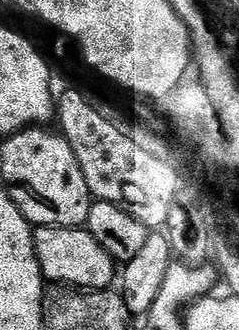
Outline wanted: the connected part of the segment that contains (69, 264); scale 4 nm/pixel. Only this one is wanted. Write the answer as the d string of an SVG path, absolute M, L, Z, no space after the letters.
M88 227L83 228L42 228L33 234L33 246L41 267L41 275L53 286L68 286L74 290L105 290L114 283L118 265L95 242Z

